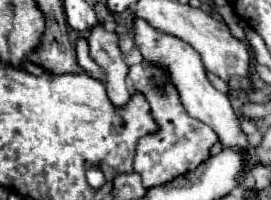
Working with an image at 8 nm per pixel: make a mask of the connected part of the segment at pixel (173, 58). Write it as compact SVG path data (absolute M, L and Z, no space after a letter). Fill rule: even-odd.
M143 18L133 20L133 36L135 36L135 42L137 42L143 58L151 66L159 66L169 74L169 80L177 88L181 104L185 106L185 110L191 118L197 118L197 120L205 122L207 126L211 126L215 130L215 134L219 136L219 142L227 148L231 148L231 150L249 150L251 148L249 142L247 142L247 136L239 128L241 120L235 114L235 110L231 108L229 98L223 92L219 92L211 86L199 54L189 44L185 44L177 36L165 34L161 30L149 26L149 22L143 20Z

